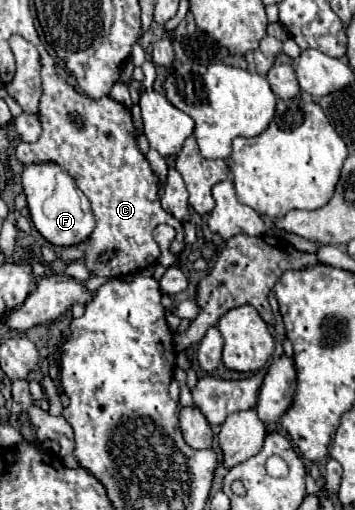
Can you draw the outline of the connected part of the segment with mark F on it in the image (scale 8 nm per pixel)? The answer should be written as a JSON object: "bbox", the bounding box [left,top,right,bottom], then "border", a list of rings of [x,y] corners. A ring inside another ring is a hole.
{"bbox":[23,164,95,246],"border":[[[29,164],[23,170],[23,192],[37,232],[53,246],[75,246],[85,242],[95,230],[95,218],[89,200],[79,192],[75,180],[57,164]]]}

